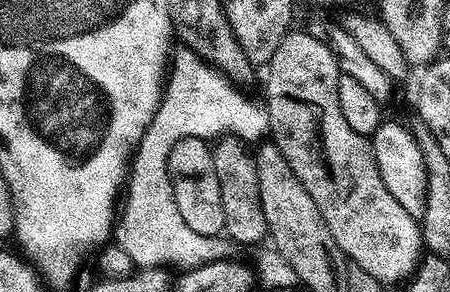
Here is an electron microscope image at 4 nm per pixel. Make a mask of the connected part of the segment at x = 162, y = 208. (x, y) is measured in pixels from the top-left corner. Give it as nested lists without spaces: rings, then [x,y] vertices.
[[[179,47],[173,53],[162,101],[158,103],[156,114],[130,161],[128,183],[124,188],[126,205],[123,208],[121,205],[120,215],[112,229],[116,244],[139,269],[189,270],[208,262],[225,260],[231,255],[232,244],[225,235],[196,234],[196,230],[191,230],[188,222],[184,222],[172,194],[166,163],[168,154],[172,154],[172,146],[189,136],[210,142],[213,136],[221,138],[229,134],[242,142],[261,141],[270,130],[268,114],[261,103],[256,104],[240,92],[243,91],[205,64],[192,49]]]

